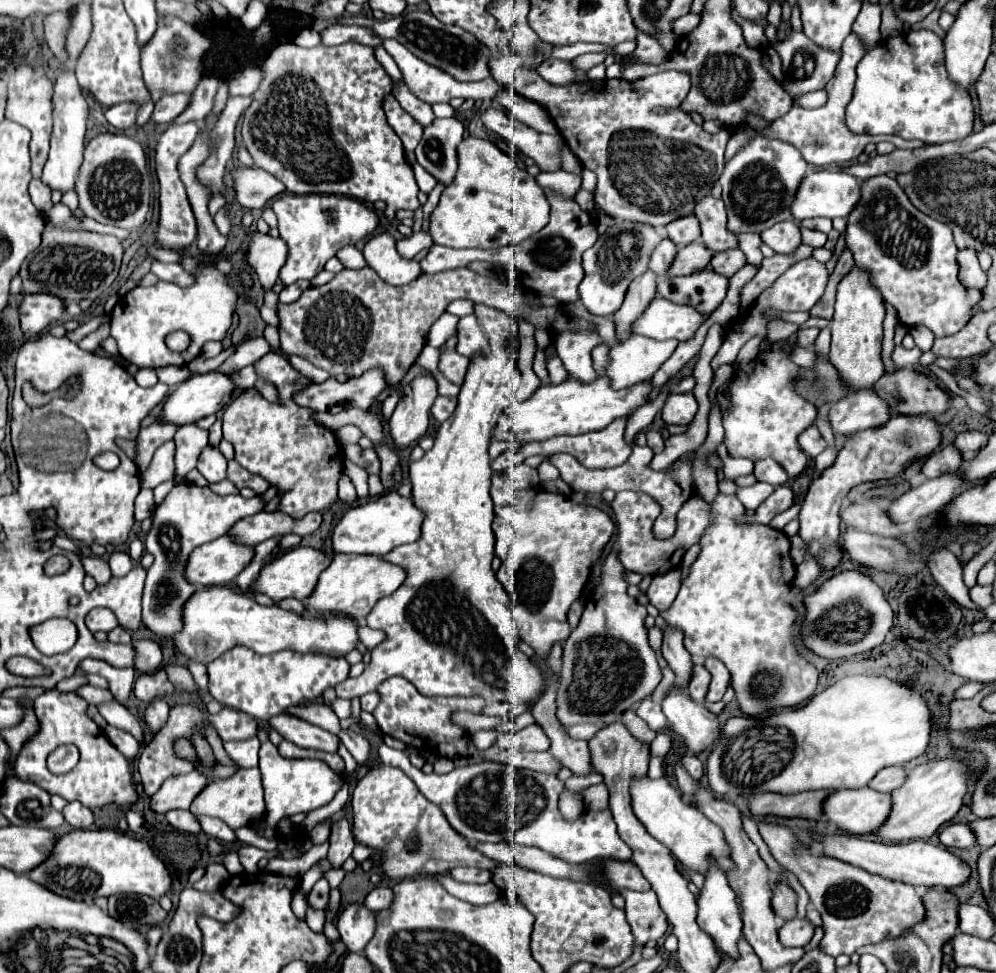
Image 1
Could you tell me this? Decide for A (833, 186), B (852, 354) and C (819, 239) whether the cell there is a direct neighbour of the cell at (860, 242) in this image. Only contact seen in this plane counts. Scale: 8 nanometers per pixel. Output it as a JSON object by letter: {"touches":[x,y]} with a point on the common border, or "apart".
{"A":{"touches":[857,199]},"B":{"touches":[871,280]},"C":"apart"}

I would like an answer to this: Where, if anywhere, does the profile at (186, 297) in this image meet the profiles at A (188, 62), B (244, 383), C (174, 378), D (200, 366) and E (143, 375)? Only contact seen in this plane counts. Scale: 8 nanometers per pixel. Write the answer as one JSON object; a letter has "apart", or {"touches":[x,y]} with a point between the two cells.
{"A":"apart","B":"apart","C":{"touches":[171,365]},"D":{"touches":[193,359]},"E":{"touches":[148,367]}}

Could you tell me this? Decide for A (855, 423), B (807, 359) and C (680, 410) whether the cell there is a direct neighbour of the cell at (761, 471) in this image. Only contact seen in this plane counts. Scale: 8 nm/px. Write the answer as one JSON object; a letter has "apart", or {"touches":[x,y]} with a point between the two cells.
{"A":"apart","B":"apart","C":"apart"}

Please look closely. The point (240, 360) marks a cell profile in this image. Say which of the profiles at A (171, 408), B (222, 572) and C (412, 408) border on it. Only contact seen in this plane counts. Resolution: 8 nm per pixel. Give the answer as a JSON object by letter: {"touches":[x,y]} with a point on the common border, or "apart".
{"A":{"touches":[221,372]},"B":"apart","C":"apart"}

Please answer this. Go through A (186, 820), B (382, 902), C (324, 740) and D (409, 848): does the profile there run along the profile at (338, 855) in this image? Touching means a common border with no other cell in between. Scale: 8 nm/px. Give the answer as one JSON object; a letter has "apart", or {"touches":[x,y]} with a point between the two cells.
{"A":"apart","B":"apart","C":"apart","D":{"touches":[353,835]}}

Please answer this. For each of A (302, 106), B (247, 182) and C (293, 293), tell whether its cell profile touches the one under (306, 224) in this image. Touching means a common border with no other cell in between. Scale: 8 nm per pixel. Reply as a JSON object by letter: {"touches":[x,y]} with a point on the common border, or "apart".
{"A":{"touches":[330,194]},"B":{"touches":[276,197]},"C":{"touches":[297,280]}}

